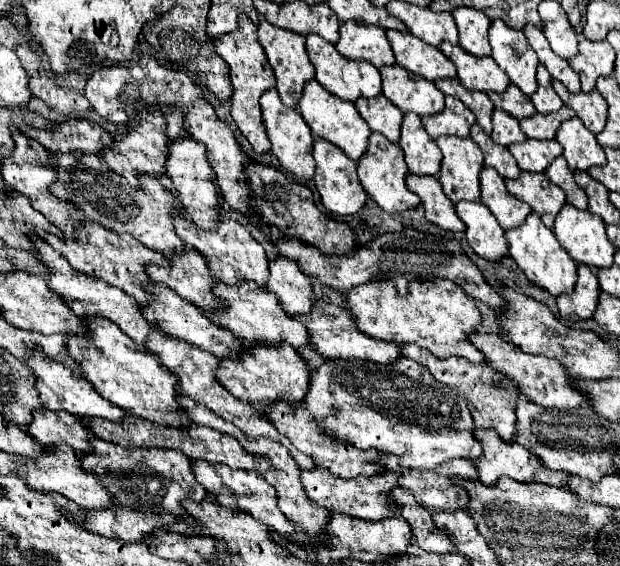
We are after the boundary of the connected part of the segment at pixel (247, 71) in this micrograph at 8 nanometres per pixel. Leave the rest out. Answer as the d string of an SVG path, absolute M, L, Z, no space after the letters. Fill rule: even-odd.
M238 16L238 30L234 30L226 36L218 36L218 40L214 40L214 44L216 44L216 52L230 68L230 82L234 86L234 94L230 98L230 102L232 102L230 116L236 122L238 130L244 134L244 138L252 144L254 152L258 152L258 154L268 152L270 140L266 136L266 126L262 124L262 110L260 110L258 100L268 88L272 88L276 84L276 78L262 52L262 46L258 44L256 26L252 24L252 20L248 16Z

